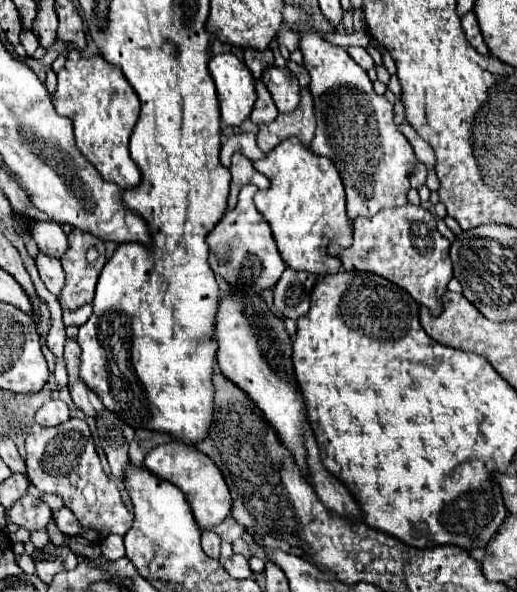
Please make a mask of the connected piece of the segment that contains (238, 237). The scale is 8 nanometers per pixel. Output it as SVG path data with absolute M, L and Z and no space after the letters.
M245 185L239 193L237 207L233 211L227 211L223 219L215 225L215 229L207 235L209 265L217 275L225 277L225 281L233 285L253 285L259 289L267 289L267 287L275 287L277 279L285 271L285 263L275 247L275 239L269 223L253 203L255 193L257 187Z

